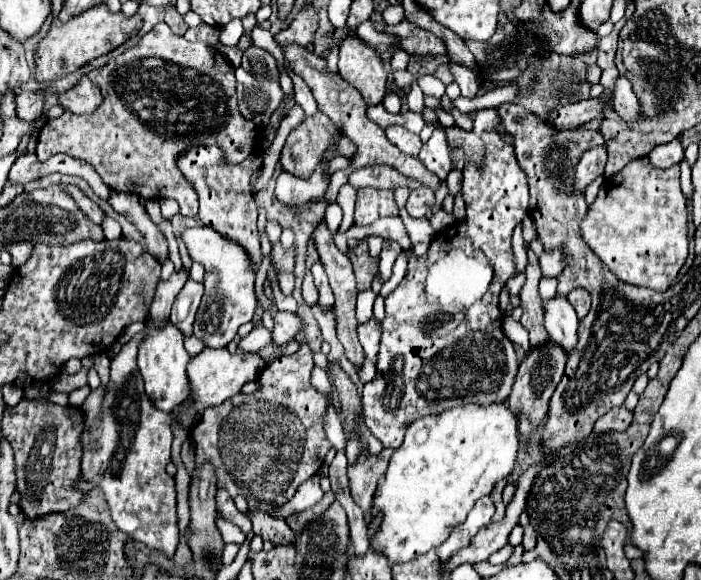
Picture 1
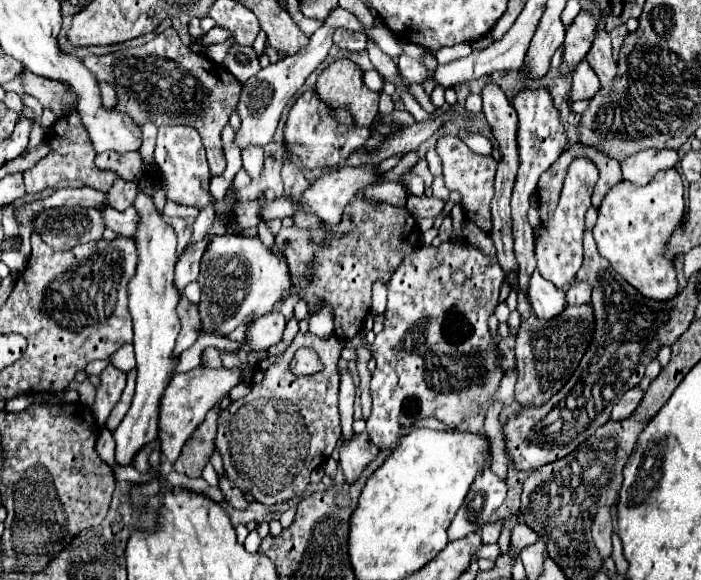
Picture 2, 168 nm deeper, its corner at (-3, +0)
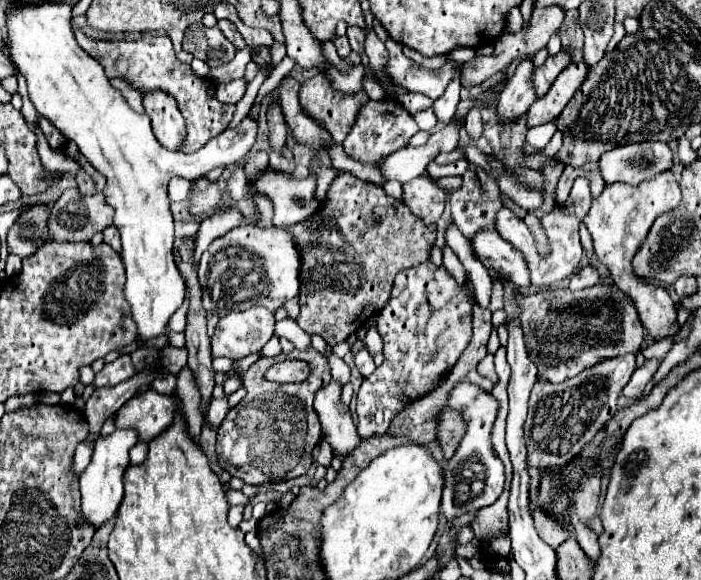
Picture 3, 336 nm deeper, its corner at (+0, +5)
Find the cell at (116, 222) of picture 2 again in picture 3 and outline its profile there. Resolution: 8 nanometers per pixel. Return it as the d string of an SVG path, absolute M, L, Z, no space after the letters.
M109 225L109 227L103 231L103 243L111 245L111 247L121 255L121 247L119 247L119 233L117 233L117 227L115 227L115 225Z

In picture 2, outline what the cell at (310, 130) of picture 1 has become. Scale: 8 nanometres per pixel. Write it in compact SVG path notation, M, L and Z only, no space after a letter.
M306 90L296 104L290 108L288 112L288 120L284 126L284 142L286 142L286 150L300 162L302 168L306 170L316 170L316 168L334 168L344 164L352 152L360 150L370 138L370 130L368 128L348 128L338 124L332 116L330 110L324 106L324 102L320 102L320 98L316 98L314 90Z

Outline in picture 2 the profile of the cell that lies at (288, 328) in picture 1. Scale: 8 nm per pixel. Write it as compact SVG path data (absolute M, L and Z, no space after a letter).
M278 310L256 318L250 324L250 330L248 330L246 342L242 344L242 350L248 350L248 348L268 350L270 346L274 346L274 344L278 344L282 340L284 328L286 328L286 318Z

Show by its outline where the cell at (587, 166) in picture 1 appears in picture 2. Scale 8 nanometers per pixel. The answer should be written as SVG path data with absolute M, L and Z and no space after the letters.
M574 158L566 174L564 188L560 194L560 204L554 212L554 218L540 226L540 238L536 242L538 272L546 280L550 280L556 288L564 288L572 284L578 268L582 266L584 214L590 206L590 196L592 196L594 184L598 182L598 176L600 176L600 170L596 170L596 164L590 158Z

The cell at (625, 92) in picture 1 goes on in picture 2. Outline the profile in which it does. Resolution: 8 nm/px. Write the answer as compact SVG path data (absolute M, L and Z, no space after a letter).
M598 30L594 44L590 48L590 52L586 54L588 64L594 68L594 72L598 74L602 86L612 84L612 80L616 78L616 62L612 58L612 44L610 44L610 36L608 32Z

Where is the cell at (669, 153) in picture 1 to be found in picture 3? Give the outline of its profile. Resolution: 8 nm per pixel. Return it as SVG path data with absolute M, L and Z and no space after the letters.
M659 141L623 145L619 149L605 151L599 159L599 169L607 185L617 181L639 185L641 181L649 181L671 167L673 151L667 143Z

